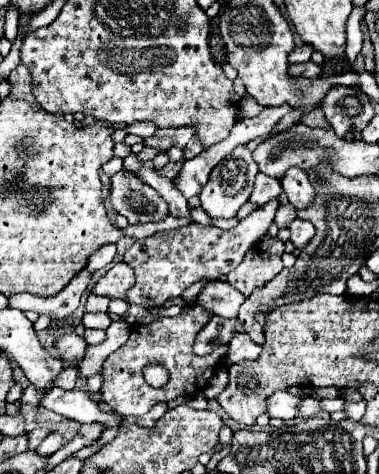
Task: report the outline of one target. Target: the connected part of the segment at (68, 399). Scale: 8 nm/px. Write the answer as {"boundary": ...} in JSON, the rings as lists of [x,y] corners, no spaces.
{"boundary":[[[52,388],[48,394],[44,394],[44,398],[40,400],[40,404],[48,410],[54,410],[70,420],[76,420],[80,424],[104,424],[106,428],[114,428],[122,422],[124,416],[116,414],[116,412],[102,412],[96,404],[96,400],[92,398],[90,392],[86,390],[62,390],[62,388]]]}

